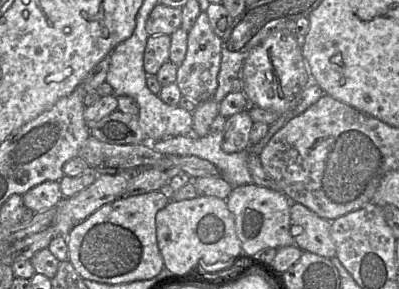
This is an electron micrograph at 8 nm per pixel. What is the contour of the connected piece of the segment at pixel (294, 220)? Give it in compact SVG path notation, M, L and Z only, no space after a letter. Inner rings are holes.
M297 202L291 204L290 230L295 245L302 251L325 258L336 256L336 247L331 238L331 221Z

